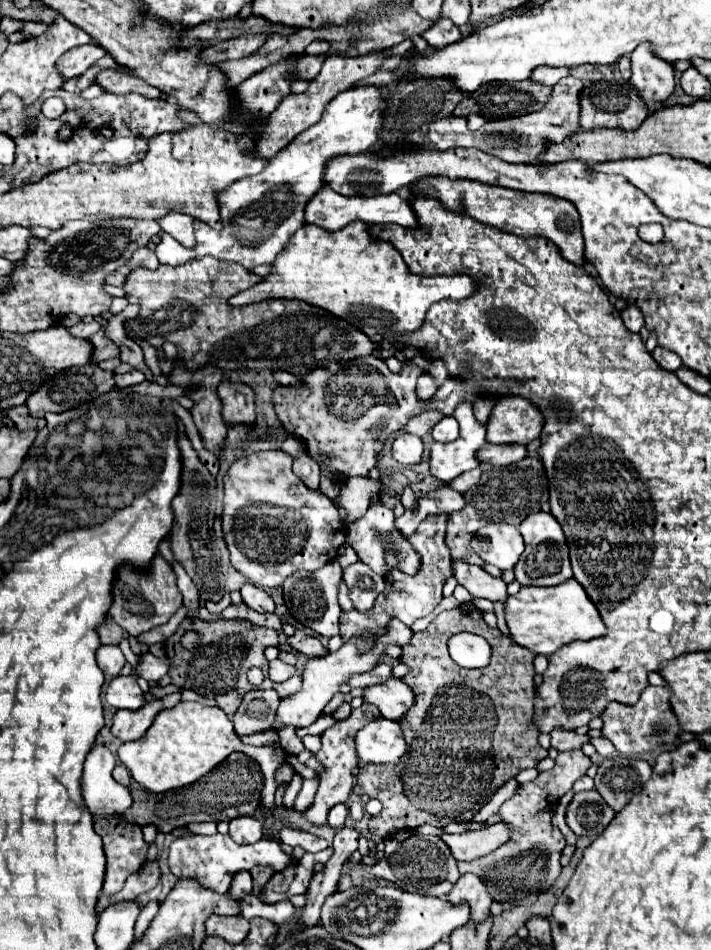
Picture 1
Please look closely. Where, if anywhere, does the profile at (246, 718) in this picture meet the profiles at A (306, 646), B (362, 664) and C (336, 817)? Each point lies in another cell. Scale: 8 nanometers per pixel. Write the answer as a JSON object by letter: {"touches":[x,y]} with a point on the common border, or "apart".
{"A":"apart","B":{"touches":[276,713]},"C":"apart"}

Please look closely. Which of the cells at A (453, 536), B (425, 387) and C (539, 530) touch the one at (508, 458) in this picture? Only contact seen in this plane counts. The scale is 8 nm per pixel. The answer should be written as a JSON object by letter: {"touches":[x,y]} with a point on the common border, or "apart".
{"A":{"touches":[509,464]},"B":"apart","C":"apart"}

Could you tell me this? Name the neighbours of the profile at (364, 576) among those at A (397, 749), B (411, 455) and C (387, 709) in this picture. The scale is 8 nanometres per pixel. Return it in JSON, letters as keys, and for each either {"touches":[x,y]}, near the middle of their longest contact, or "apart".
{"A":"apart","B":"apart","C":"apart"}

